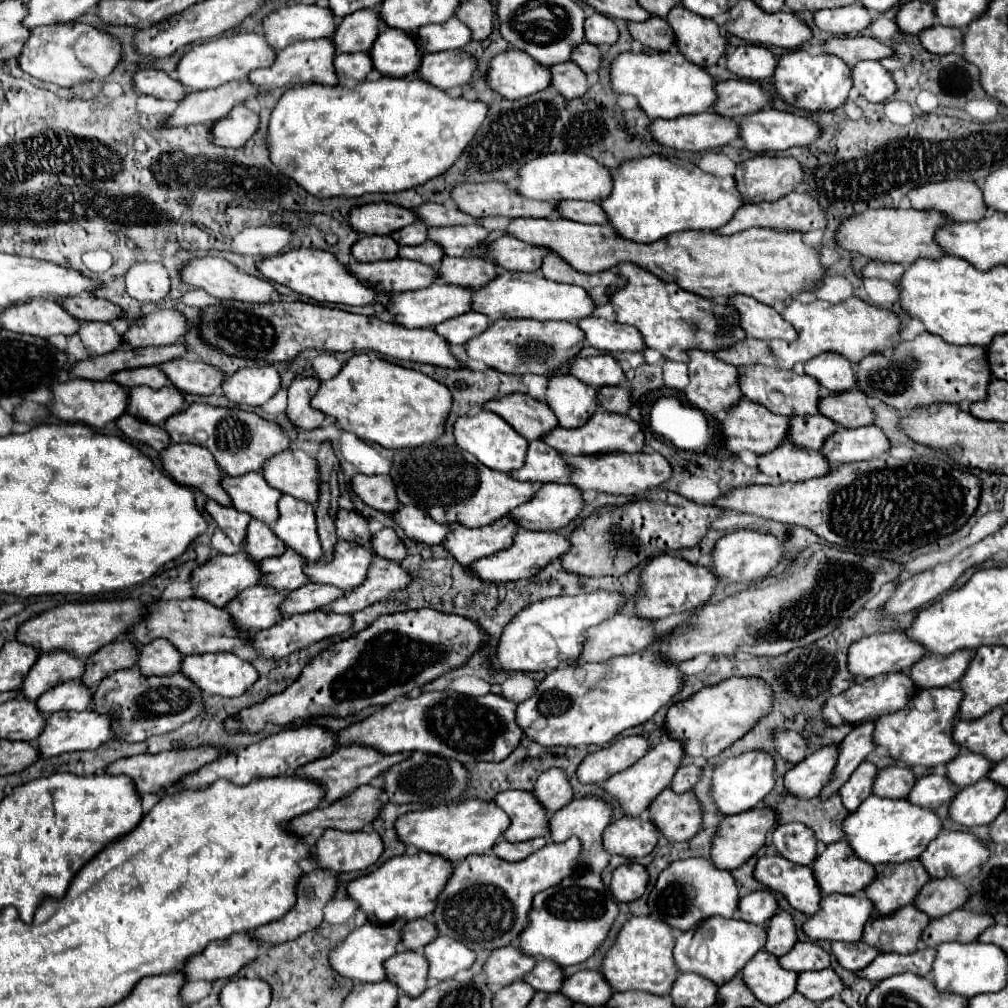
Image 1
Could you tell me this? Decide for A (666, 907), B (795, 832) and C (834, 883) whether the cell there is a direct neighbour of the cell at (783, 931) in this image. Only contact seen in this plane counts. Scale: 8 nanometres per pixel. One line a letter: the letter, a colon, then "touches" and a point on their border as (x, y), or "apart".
A: apart
B: apart
C: apart

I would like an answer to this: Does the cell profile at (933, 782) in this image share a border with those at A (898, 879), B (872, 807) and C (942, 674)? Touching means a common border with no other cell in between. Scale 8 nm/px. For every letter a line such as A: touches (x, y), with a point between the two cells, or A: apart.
A: apart
B: touches (919, 805)
C: apart

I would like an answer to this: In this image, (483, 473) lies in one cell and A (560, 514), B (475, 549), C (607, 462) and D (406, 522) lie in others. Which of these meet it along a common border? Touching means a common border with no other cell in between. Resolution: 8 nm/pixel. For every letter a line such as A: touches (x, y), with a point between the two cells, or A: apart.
A: touches (526, 502)
B: touches (482, 526)
C: apart
D: touches (428, 513)

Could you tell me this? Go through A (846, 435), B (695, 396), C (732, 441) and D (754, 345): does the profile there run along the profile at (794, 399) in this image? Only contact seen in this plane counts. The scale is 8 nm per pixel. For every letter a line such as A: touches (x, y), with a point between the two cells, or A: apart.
A: apart
B: touches (739, 383)
C: touches (766, 407)
D: touches (754, 364)

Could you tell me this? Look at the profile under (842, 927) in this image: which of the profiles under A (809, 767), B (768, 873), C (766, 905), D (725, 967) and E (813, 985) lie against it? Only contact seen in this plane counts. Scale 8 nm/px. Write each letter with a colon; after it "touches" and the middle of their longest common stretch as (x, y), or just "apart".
A: apart
B: touches (817, 906)
C: apart
D: apart
E: apart

